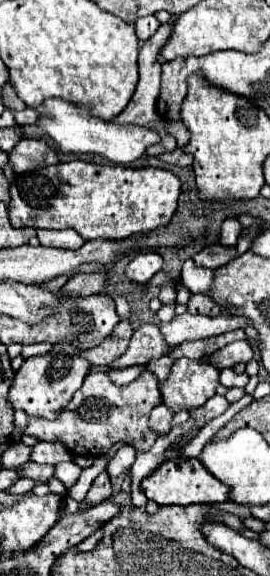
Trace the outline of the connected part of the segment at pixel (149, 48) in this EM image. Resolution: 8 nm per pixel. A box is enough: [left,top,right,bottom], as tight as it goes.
[113,17,175,125]

